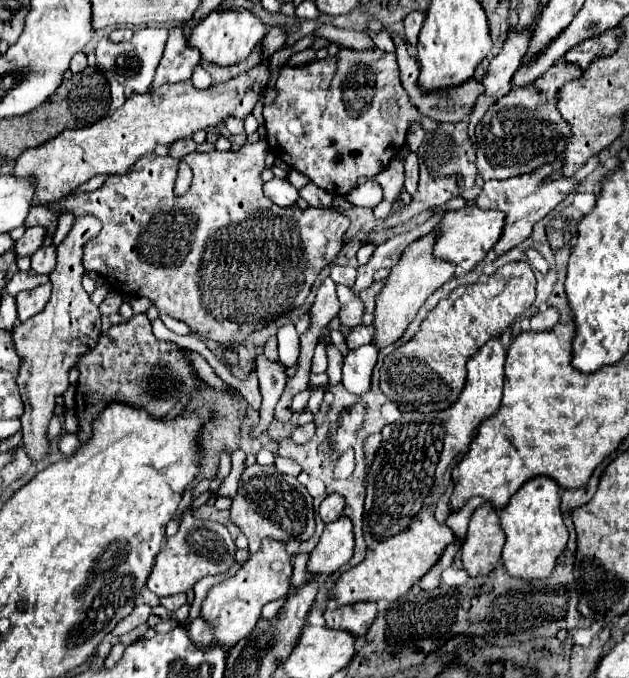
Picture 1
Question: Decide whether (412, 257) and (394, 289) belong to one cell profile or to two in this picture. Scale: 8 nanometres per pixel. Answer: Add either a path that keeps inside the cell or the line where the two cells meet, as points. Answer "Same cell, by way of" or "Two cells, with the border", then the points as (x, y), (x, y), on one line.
Same cell, by way of (406, 274)

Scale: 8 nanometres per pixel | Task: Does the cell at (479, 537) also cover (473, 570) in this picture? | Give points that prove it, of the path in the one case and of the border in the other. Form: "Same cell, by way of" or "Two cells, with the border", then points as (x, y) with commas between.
Same cell, by way of (479, 558)

